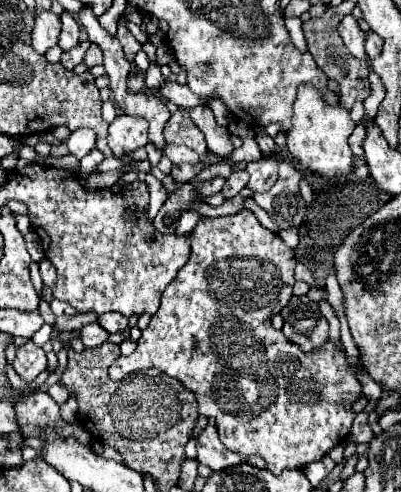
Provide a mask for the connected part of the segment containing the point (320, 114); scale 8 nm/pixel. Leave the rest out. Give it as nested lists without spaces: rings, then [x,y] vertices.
[[[304,83],[298,87],[298,99],[294,103],[288,149],[302,165],[324,177],[348,177],[352,173],[352,151],[348,147],[348,137],[352,135],[354,127],[356,123],[350,119],[348,109],[342,105],[328,105],[322,91]]]

